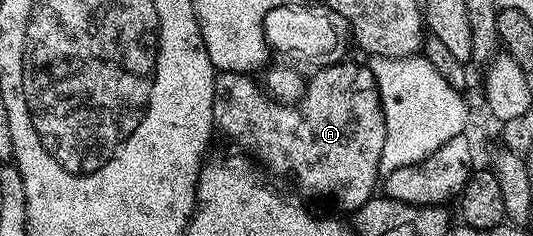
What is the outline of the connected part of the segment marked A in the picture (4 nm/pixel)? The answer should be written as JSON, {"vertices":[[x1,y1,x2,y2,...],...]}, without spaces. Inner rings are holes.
{"vertices":[[332,61,327,65,321,66,316,76,307,80,304,88,304,94,295,103,277,102,268,94,259,82,255,83,251,74,243,71,222,71,219,72,214,81,214,117,212,122,215,130,220,131,228,139,233,139,236,143,241,143,244,147,256,147,260,154,260,159,276,175,292,174,296,178,296,183,308,195,329,195,340,207,345,207,348,213,354,213,367,199,373,198,378,191,378,180,381,178,380,158,382,157,382,145,386,141,386,121,384,120,384,110,380,104,380,94,376,88,376,82,372,76,369,66,360,63,340,63,341,61]]}

